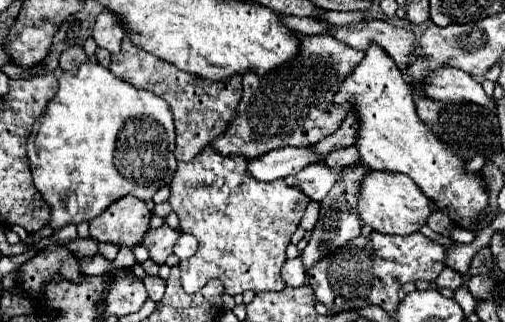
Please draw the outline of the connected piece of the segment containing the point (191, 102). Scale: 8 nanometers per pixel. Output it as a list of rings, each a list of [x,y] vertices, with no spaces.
[[[128,36],[122,40],[122,50],[112,56],[110,72],[136,88],[160,96],[170,104],[176,122],[176,158],[180,162],[190,162],[202,148],[210,144],[214,136],[226,130],[226,126],[234,118],[238,98],[242,96],[242,78],[230,78],[230,82],[206,82],[202,78],[176,70],[168,62],[162,62],[160,58],[144,52],[142,48],[136,48]]]

